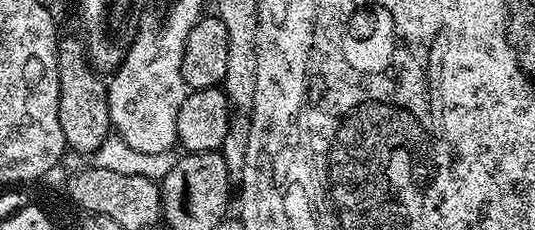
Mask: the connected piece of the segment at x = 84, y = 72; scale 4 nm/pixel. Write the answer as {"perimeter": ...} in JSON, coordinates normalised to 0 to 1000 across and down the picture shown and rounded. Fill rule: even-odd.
{"perimeter":[[[116,161],[107,191],[107,291],[110,296],[110,539],[116,543],[118,591],[123,639],[131,657],[151,670],[178,670],[191,617],[206,587],[209,548],[206,539],[206,461],[202,417],[202,370],[172,287],[163,248],[157,178],[153,170]]]}

